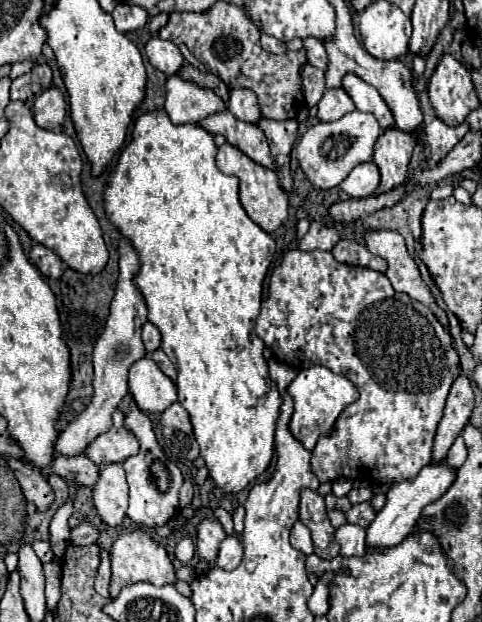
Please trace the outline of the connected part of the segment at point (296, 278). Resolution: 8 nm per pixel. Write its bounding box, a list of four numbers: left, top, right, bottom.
[255,249,459,485]

